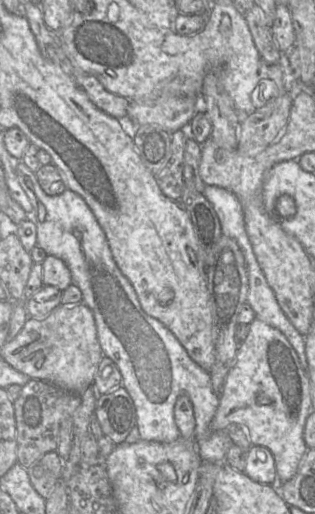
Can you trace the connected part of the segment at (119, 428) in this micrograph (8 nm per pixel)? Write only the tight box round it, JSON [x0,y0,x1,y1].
[94,385,136,444]

